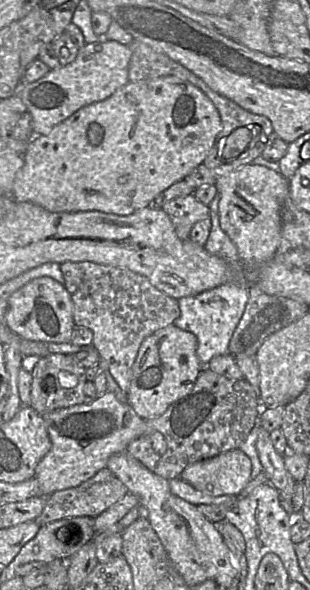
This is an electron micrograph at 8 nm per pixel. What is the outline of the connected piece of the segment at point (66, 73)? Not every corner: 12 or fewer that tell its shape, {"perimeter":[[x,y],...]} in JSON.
{"perimeter":[[87,43],[17,94],[42,136],[129,82],[131,50]]}

